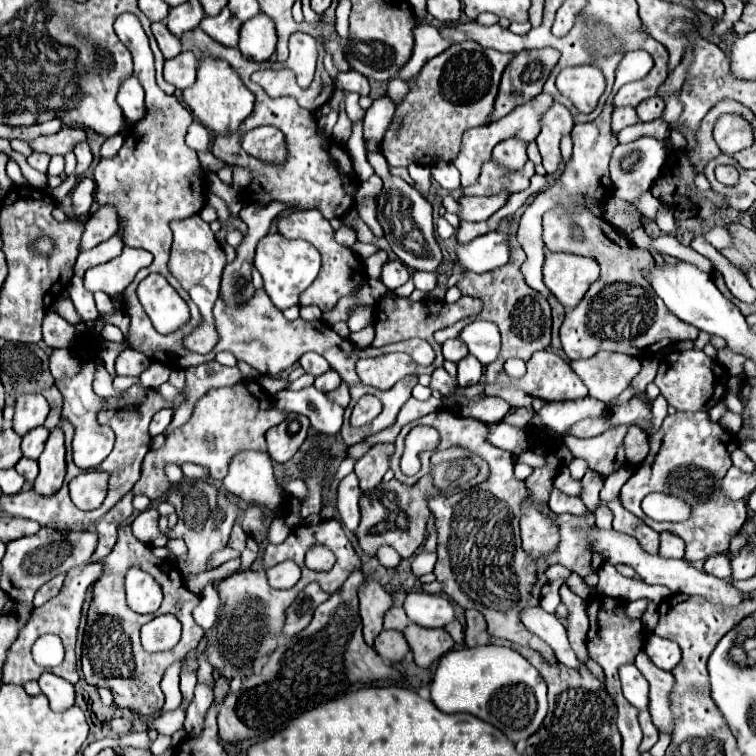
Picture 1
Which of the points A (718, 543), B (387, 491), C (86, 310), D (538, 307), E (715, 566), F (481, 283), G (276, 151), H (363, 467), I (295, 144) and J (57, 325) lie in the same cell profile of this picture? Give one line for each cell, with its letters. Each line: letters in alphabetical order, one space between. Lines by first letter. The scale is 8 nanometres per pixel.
A
B
C
D F
E
G
H
I
J

